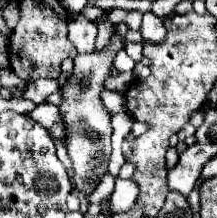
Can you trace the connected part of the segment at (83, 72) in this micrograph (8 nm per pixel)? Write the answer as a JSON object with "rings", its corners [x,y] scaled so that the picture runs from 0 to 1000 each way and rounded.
{"rings":[[[539,110],[539,156],[521,174],[521,202],[502,202],[502,220],[484,220],[484,239],[429,239],[429,248],[364,248],[346,266],[346,349],[336,349],[336,385],[318,385],[318,404],[290,404],[290,468],[281,468],[281,523],[290,550],[309,569],[309,624],[300,624],[300,661],[309,661],[309,697],[336,734],[336,780],[346,780],[346,844],[373,881],[419,890],[438,872],[438,853],[456,844],[465,807],[493,789],[493,743],[502,743],[502,706],[512,706],[512,550],[502,550],[502,514],[475,486],[475,468],[456,459],[456,431],[475,413],[475,367],[502,349],[502,321],[521,303],[521,266],[539,248],[539,229],[567,202],[567,156],[585,147],[576,110]]]}

